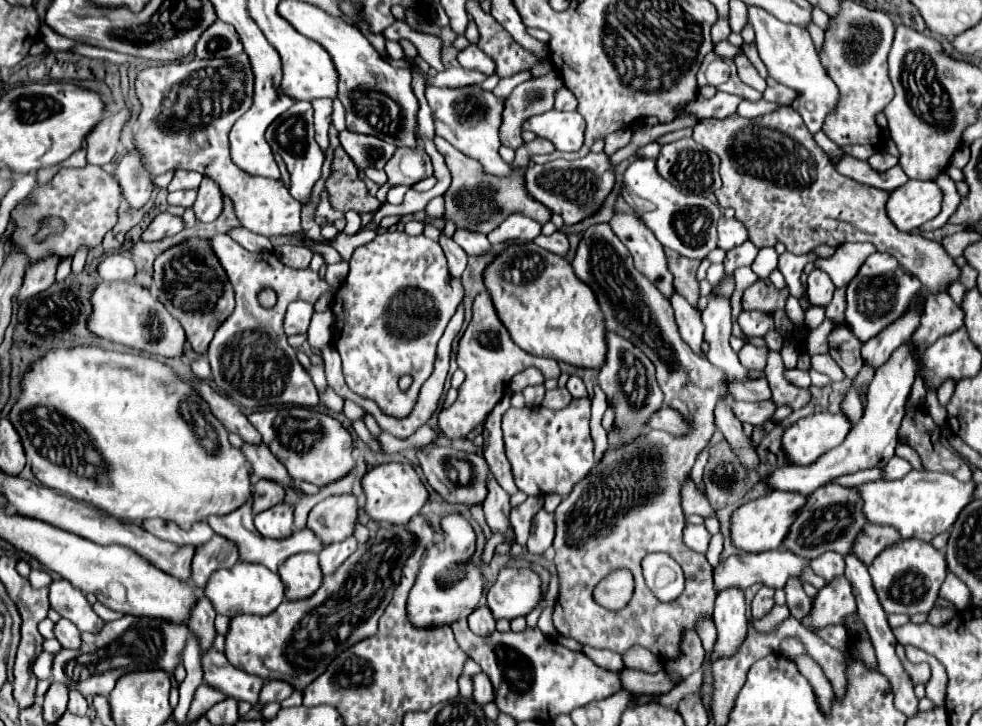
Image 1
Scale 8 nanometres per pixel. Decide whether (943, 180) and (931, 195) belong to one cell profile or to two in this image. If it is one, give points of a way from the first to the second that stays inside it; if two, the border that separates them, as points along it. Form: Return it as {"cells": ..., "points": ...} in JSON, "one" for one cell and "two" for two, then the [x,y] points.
{"cells":"two","points":[[915,232],[925,222],[933,220],[941,212],[943,191],[935,181]]}

